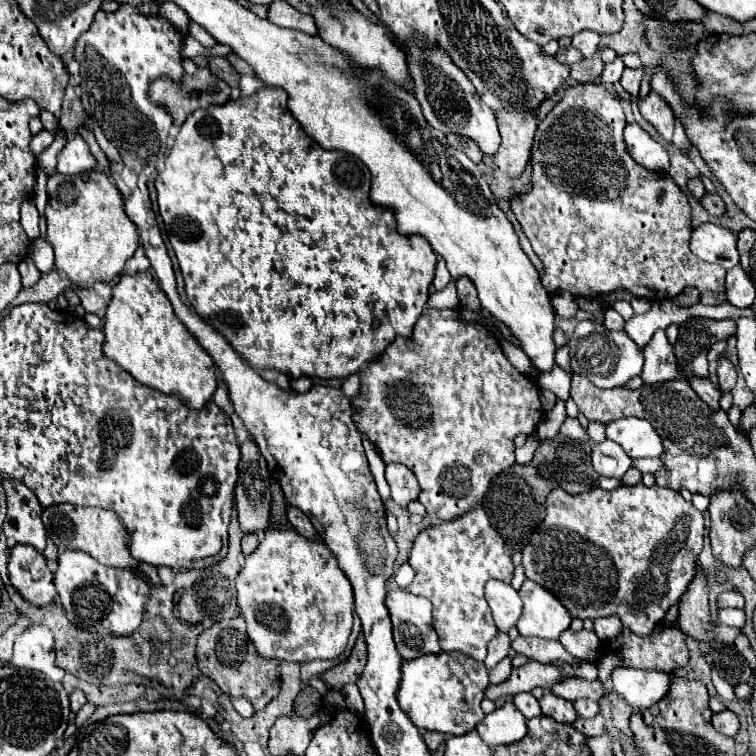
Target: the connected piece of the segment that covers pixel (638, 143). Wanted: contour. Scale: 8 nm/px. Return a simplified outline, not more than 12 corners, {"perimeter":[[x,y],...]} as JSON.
{"perimeter":[[636,122],[626,124],[628,154],[640,166],[668,172],[666,150]]}

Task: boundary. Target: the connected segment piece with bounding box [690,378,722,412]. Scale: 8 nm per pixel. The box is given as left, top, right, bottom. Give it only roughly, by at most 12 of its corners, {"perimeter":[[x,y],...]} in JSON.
{"perimeter":[[690,380],[694,392],[716,412],[720,390],[710,380]]}

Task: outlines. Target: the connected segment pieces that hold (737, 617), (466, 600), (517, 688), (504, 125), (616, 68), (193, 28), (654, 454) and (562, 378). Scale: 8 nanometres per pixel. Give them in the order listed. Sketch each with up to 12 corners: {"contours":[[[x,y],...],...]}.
{"contours":[[[720,609],[716,618],[738,630],[744,626],[744,610]],[[478,506],[424,528],[410,592],[432,602],[444,652],[484,662],[498,634],[484,598],[512,580]],[[528,660],[502,684],[488,684],[486,698],[498,700],[534,688],[550,690],[560,668]],[[498,112],[492,160],[516,176],[528,164],[538,112]],[[620,58],[604,66],[602,84],[616,84],[624,72]],[[196,22],[188,24],[188,36],[212,48],[216,40]],[[642,418],[606,426],[630,458],[660,458],[662,438]],[[556,364],[538,386],[562,400],[570,396],[570,374]]]}

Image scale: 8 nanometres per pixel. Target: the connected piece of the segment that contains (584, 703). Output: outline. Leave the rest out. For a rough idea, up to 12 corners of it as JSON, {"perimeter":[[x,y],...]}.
{"perimeter":[[576,700],[574,710],[580,718],[594,718],[598,704]]}

